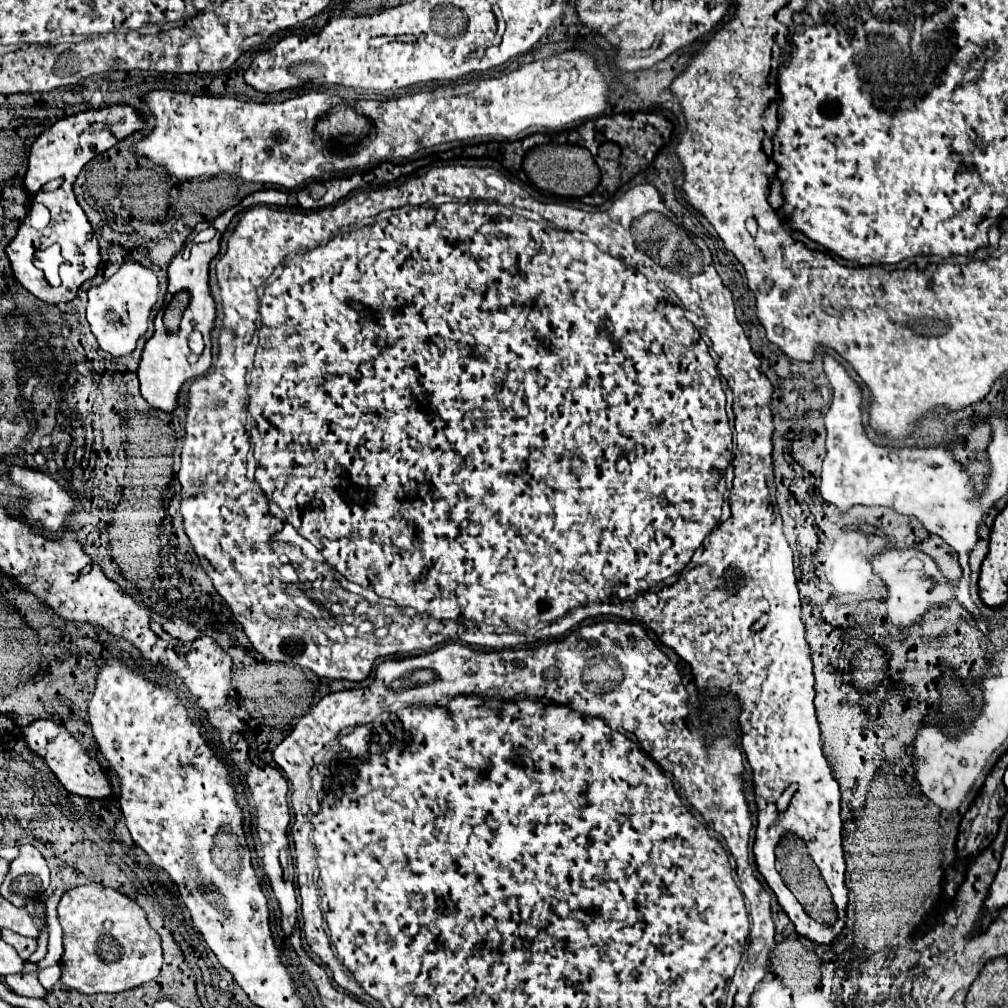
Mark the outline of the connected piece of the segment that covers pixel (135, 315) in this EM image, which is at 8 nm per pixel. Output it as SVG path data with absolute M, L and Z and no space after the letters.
M126 258L114 276L88 290L86 318L100 348L112 356L130 354L136 348L138 338L148 330L148 316L156 302L158 302L156 274L144 264Z

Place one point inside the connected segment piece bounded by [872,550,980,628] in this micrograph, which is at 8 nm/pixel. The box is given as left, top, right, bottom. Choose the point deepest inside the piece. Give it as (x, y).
(914, 582)

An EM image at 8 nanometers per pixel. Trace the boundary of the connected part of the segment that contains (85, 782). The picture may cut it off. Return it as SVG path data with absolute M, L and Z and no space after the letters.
M36 720L36 722L32 722L24 728L24 742L26 742L30 752L40 756L50 766L50 770L54 772L58 782L70 794L88 796L88 798L106 798L106 796L110 796L110 784L108 784L106 774L102 772L98 762L92 760L84 752L80 742L68 734L68 730L64 726L58 726L52 720Z

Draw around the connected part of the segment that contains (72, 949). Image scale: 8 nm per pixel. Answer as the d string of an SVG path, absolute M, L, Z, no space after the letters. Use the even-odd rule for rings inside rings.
M86 884L70 888L58 904L58 920L64 930L64 954L60 958L62 982L82 994L124 992L154 980L162 966L160 936L150 928L144 910L128 896L100 886ZM112 920L112 930L104 930L102 922Z

